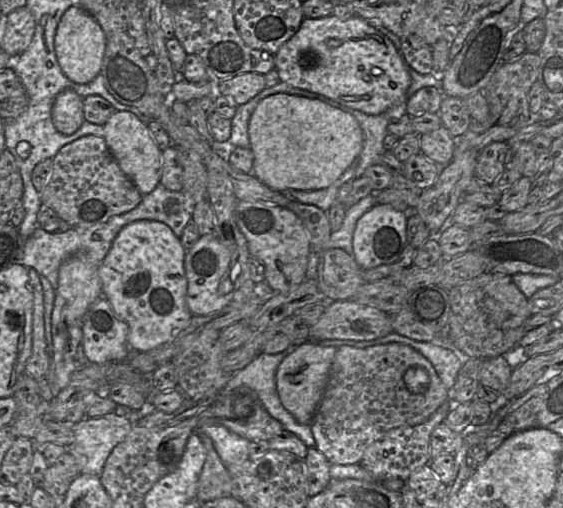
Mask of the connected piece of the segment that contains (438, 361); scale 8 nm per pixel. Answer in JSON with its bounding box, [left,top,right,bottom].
[318,332,463,389]

